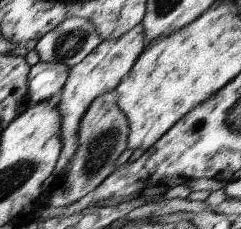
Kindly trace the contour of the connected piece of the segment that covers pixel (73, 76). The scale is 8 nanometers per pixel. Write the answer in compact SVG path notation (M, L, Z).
M140 23L116 40L102 40L80 64L69 70L66 82L61 88L60 101L56 105L61 114L61 139L63 140L62 150L54 172L57 178L76 150L77 130L84 111L90 106L92 99L108 91L114 91L129 73L129 70L132 70L146 47L144 31L143 24Z

